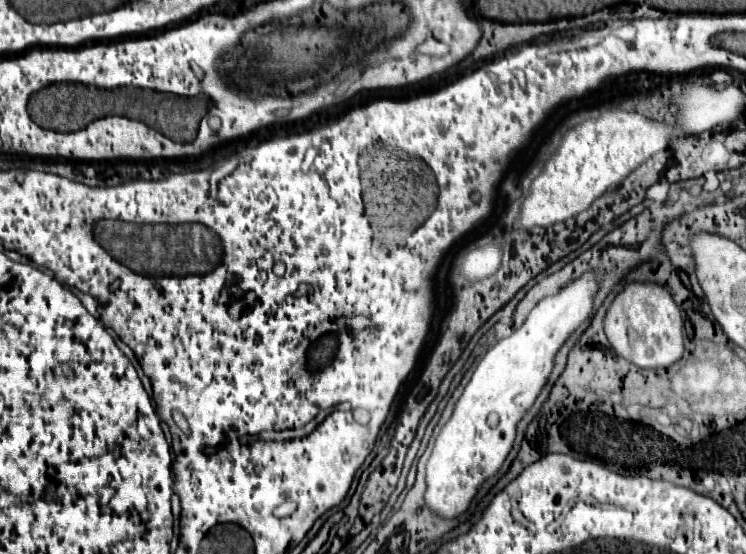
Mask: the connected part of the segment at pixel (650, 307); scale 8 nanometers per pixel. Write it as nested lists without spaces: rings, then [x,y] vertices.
[[[651,282],[627,284],[623,292],[617,294],[613,304],[605,314],[605,334],[613,350],[639,368],[669,368],[681,360],[681,328],[679,310],[669,310],[669,300],[665,300],[665,288]]]

